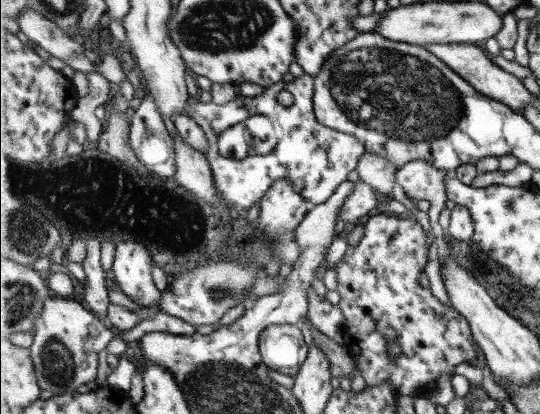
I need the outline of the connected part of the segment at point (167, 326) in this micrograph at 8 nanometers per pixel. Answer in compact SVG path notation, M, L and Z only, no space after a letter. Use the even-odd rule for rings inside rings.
M159 310L156 315L147 320L141 321L133 330L124 332L121 338L126 343L132 344L133 342L139 342L146 334L152 334L152 332L166 332L174 335L194 335L197 334L193 324L182 320L176 316L172 316L164 311Z

